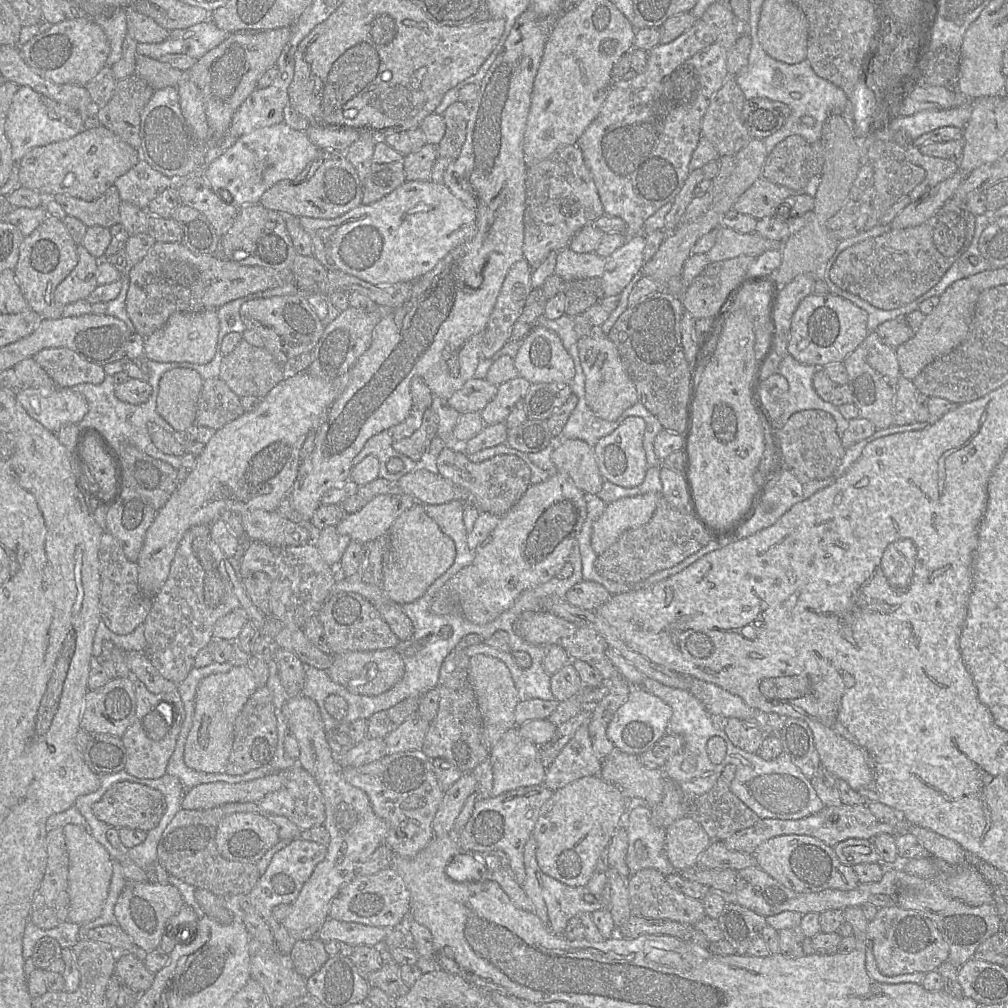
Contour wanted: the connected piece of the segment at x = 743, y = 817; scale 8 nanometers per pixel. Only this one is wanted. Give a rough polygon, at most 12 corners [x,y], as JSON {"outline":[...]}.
{"outline":[[726,765],[713,788],[690,802],[689,815],[713,841],[760,818],[731,789]]}

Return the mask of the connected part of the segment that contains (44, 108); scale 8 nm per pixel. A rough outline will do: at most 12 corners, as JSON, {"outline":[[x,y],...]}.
{"outline":[[28,86],[5,123],[15,164],[84,129],[77,112]]}

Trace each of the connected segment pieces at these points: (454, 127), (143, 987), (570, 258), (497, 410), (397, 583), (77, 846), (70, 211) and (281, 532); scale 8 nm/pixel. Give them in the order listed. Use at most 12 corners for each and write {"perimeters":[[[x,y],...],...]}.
{"perimeters":[[[452,103],[442,114],[438,157],[455,160],[466,139],[469,111]],[[137,950],[119,953],[115,973],[145,992],[154,982]],[[558,252],[554,275],[568,282],[601,278],[607,259]],[[520,375],[499,385],[481,411],[485,425],[505,423],[531,385]],[[415,502],[381,537],[399,605],[453,564],[453,540]],[[83,826],[63,831],[68,920],[102,913],[113,874],[107,849]],[[115,185],[94,201],[65,194],[52,199],[86,227],[120,223]],[[277,511],[239,516],[249,540],[276,547],[312,542]]]}

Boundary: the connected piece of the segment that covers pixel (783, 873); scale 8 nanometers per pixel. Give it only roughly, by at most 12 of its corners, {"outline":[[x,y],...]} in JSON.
{"outline":[[808,835],[759,845],[757,866],[800,893],[861,884]]}

